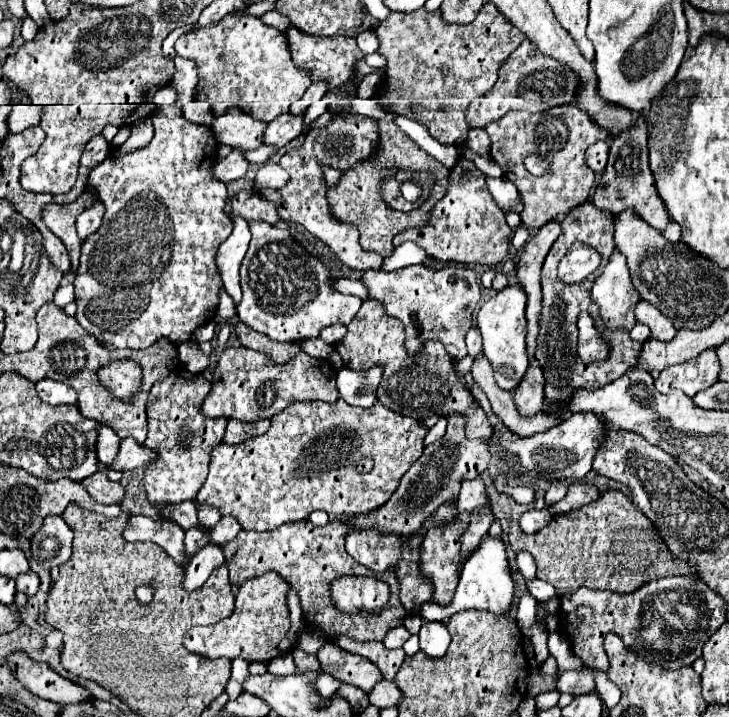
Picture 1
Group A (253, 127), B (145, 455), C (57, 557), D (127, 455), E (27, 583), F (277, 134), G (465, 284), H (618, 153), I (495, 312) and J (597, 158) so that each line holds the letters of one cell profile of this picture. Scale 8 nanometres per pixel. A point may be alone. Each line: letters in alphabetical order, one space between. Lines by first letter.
A
B D
C
E
F
G
H
I
J

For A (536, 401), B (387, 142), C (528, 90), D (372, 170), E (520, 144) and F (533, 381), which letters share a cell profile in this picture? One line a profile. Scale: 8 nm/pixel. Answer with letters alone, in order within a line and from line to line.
A F
B D
C
E

